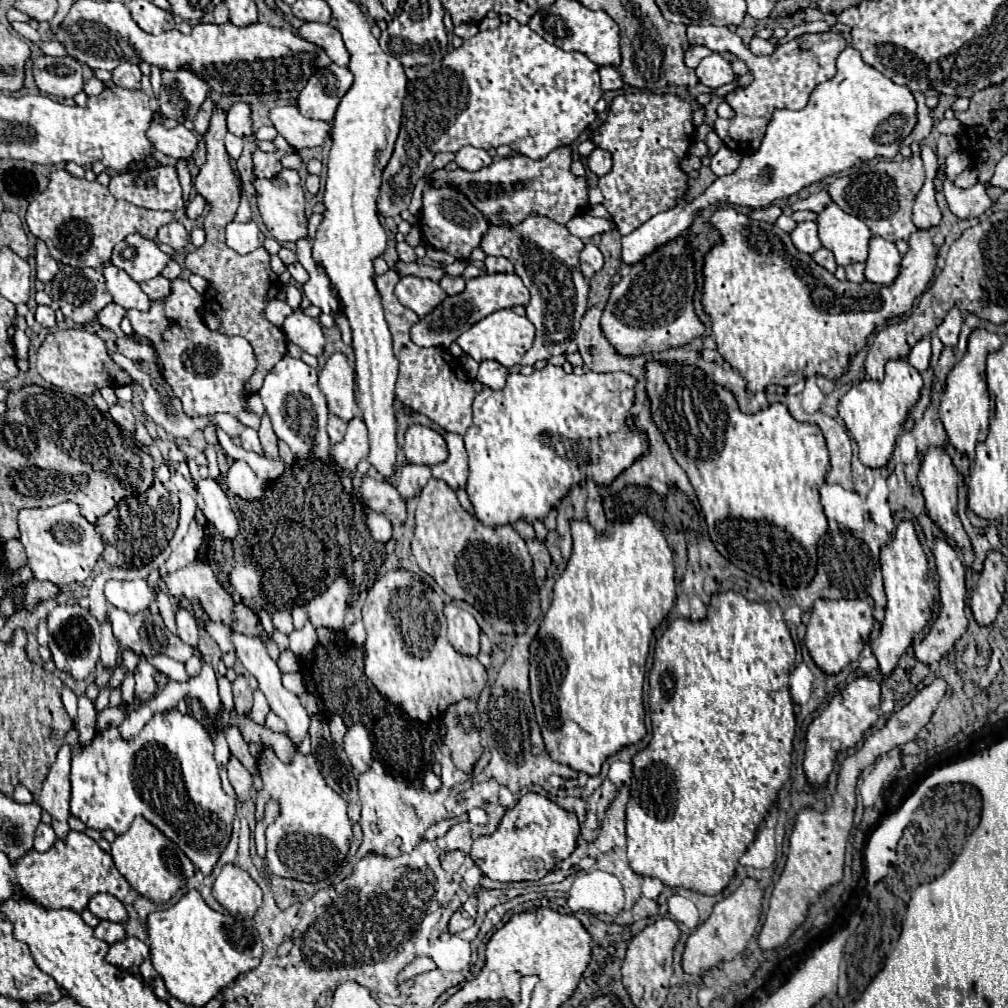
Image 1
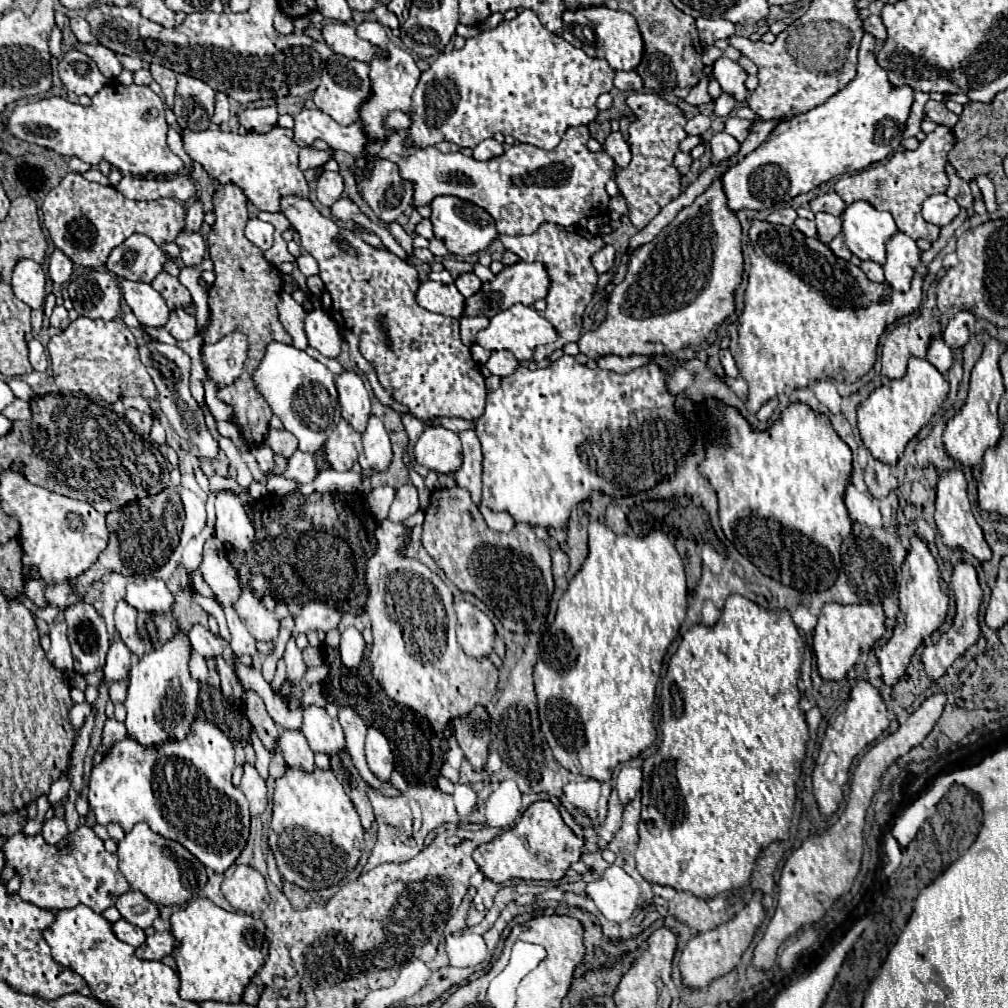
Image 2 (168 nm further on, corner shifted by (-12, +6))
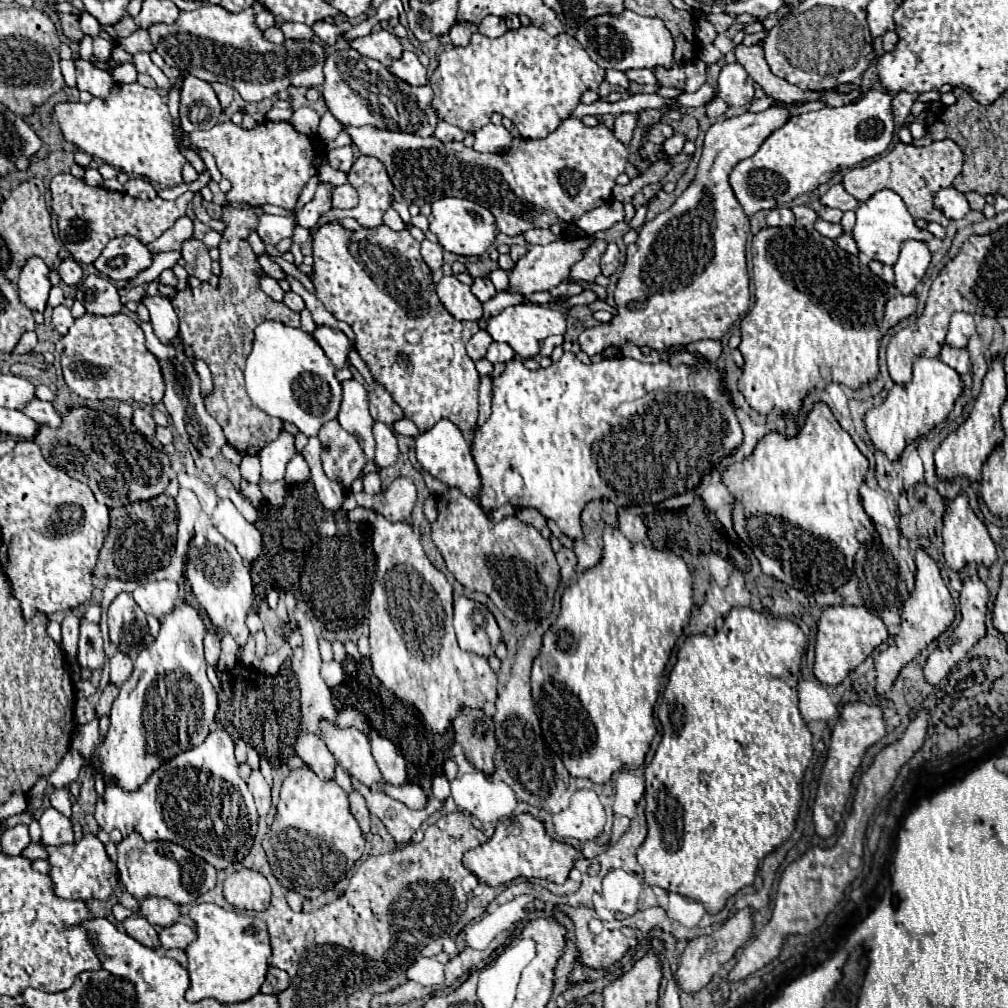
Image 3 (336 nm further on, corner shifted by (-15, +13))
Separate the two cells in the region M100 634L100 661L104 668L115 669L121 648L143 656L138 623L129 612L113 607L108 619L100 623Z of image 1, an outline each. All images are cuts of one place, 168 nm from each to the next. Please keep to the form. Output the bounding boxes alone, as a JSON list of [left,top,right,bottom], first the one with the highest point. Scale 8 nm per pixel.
[[108,607,143,656],[100,619,121,669]]

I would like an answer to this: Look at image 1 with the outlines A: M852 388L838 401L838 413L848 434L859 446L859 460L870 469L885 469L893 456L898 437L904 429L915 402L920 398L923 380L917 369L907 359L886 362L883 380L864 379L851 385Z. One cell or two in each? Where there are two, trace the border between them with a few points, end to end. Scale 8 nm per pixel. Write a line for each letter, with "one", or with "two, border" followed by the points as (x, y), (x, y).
A: one

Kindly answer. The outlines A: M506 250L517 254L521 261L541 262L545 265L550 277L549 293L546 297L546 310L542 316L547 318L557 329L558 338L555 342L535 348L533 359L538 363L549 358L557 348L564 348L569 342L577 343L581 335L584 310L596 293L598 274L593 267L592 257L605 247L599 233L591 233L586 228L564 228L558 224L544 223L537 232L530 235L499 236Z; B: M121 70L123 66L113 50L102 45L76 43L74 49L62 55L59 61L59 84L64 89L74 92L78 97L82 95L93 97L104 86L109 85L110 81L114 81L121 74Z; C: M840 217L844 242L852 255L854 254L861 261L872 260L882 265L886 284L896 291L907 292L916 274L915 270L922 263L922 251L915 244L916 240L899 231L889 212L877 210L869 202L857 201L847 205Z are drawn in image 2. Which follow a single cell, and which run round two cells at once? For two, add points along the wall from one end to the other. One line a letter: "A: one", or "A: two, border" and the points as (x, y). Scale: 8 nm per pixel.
A: one
B: two, border (74, 49), (86, 53), (95, 62), (98, 69), (110, 80)
C: two, border (899, 231), (885, 244), (885, 262), (883, 265)

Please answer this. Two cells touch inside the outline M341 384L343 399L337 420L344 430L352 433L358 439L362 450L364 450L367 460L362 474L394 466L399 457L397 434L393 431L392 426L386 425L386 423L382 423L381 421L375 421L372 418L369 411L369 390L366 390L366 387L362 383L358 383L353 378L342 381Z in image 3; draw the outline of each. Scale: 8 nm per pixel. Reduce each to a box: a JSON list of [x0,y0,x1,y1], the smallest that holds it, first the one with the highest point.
[[337,378,377,474],[373,421,399,470]]

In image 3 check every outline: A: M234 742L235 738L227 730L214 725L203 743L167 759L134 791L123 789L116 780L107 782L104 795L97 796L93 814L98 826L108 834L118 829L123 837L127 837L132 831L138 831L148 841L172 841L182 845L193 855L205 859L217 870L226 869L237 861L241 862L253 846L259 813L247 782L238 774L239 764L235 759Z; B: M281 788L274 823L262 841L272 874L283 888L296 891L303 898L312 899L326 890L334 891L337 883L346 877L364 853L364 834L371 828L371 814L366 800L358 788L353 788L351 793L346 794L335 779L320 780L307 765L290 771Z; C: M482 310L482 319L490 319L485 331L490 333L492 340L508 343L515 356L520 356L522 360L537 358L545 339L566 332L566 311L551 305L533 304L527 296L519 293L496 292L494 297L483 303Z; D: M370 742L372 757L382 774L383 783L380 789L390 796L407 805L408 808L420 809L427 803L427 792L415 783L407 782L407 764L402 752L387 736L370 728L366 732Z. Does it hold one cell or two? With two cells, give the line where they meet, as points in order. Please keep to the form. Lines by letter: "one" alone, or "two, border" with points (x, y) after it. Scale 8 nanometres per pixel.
A: one
B: two, border (349, 794), (348, 802), (351, 813), (357, 820), (363, 834)
C: two, border (532, 304), (516, 303), (506, 306), (490, 319)
D: two, border (383, 781), (385, 780), (395, 786), (407, 782)

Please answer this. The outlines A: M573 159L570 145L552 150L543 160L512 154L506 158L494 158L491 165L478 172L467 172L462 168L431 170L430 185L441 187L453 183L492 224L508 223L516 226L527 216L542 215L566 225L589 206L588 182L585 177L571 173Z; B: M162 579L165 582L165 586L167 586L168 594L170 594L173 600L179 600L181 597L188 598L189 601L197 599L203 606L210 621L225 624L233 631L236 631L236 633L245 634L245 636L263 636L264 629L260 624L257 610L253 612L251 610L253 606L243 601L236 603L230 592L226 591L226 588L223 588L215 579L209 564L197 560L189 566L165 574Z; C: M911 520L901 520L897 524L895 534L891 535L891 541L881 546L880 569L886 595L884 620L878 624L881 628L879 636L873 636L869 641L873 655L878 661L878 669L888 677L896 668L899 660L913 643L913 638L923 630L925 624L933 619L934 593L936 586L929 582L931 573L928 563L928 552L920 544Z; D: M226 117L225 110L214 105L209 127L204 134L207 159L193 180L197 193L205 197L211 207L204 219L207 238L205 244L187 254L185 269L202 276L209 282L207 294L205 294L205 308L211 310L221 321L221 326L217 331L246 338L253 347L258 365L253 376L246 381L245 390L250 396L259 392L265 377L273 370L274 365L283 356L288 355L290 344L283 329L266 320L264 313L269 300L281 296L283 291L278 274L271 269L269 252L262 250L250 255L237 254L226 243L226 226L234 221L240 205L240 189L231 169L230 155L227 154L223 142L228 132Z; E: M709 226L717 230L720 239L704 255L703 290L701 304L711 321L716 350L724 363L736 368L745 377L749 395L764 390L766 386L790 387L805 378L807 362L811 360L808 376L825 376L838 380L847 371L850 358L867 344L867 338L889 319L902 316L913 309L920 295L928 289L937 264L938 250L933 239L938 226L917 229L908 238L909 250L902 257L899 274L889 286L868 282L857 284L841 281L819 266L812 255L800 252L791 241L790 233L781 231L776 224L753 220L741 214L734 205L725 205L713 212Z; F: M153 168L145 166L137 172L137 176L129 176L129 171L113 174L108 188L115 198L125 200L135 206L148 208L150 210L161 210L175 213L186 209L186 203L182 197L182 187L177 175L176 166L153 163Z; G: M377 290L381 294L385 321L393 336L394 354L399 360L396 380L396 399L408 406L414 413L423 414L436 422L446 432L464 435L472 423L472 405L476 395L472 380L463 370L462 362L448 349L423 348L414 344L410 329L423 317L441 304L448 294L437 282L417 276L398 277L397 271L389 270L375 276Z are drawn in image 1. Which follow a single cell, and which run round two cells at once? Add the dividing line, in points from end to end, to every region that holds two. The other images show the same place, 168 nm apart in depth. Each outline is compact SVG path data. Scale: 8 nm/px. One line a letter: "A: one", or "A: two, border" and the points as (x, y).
A: one
B: one
C: one
D: one
E: one
F: one
G: two, border (398, 277), (393, 289), (394, 295), (419, 317)

